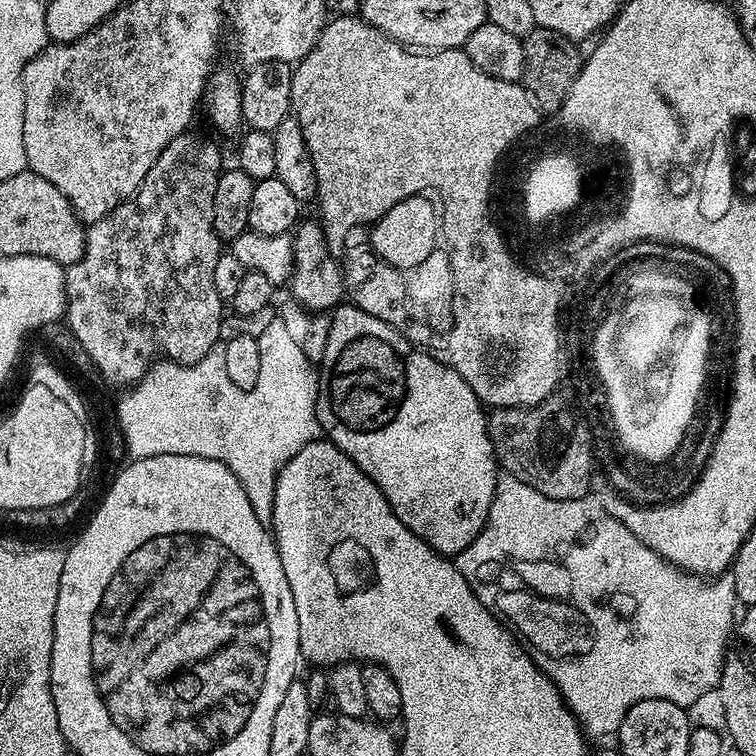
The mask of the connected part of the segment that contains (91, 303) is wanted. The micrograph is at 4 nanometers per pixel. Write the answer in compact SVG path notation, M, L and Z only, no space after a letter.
M189 130L178 134L162 154L150 166L150 174L142 182L142 186L130 199L122 202L110 214L106 214L98 222L87 225L84 233L84 253L78 262L67 265L64 273L64 302L66 305L67 331L72 332L74 338L78 338L84 347L96 356L97 363L104 367L104 372L112 377L112 380L133 380L143 378L153 363L155 352L161 352L161 357L167 358L182 365L193 364L216 347L216 339L220 336L220 323L224 320L225 301L218 298L218 289L214 286L214 265L218 262L222 251L222 242L214 230L214 190L218 190L218 178L222 171L220 165L220 148L212 140L199 136L195 130Z

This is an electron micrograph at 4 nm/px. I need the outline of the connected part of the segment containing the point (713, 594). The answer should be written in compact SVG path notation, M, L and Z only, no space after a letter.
M507 474L497 475L494 498L490 502L484 528L478 534L478 538L474 538L470 546L466 546L466 550L455 556L454 563L462 578L466 578L470 590L474 590L476 597L486 607L503 617L509 625L513 624L511 627L515 635L528 649L528 657L552 679L561 698L568 704L568 709L576 715L576 721L589 737L615 737L622 726L622 718L626 718L630 706L638 702L646 702L646 698L662 698L688 710L691 709L691 704L698 703L711 688L712 691L719 689L720 674L724 670L726 653L729 651L727 650L728 635L731 632L733 635L734 625L738 620L734 578L731 574L721 574L707 580L685 572L675 564L669 564L654 550L647 548L641 540L634 538L634 534L630 534L627 526L618 522L618 518L614 518L600 505L599 500L591 495L577 500L555 500L538 494L534 486L526 486L518 478Z

